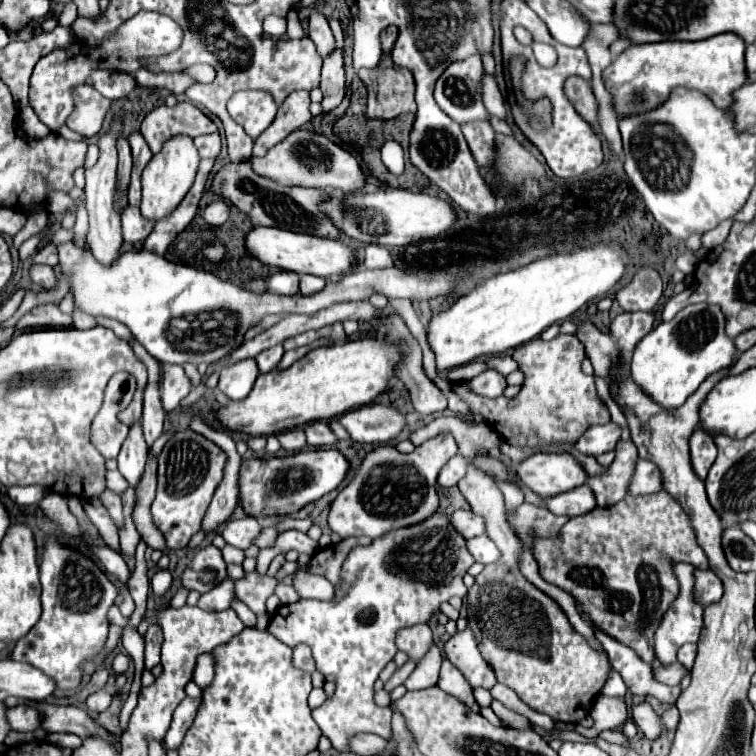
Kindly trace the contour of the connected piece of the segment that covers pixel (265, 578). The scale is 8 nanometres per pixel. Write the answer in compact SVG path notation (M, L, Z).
M251 571L251 573L245 573L243 579L237 579L233 583L235 583L235 595L257 613L257 619L259 619L257 627L265 629L269 623L265 601L273 593L273 587L277 585L277 581L271 581L269 575L257 575L257 571Z

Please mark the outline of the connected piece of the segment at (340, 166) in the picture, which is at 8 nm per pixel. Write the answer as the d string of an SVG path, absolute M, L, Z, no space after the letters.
M297 129L293 135L285 137L281 143L277 143L265 157L251 159L253 169L261 173L263 177L273 177L275 181L281 181L283 185L301 185L301 187L335 187L343 189L345 193L353 193L363 187L365 173L361 171L357 159L335 145L325 135L317 135L307 129Z

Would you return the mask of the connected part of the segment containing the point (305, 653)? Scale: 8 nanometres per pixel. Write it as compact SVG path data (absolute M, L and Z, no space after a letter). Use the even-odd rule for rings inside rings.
M297 645L293 649L293 665L305 673L313 673L315 671L315 661L311 657L311 649L307 645Z

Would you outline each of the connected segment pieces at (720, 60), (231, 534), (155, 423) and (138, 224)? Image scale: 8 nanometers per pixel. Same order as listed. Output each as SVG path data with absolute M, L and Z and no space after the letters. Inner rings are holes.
M721 33L705 41L663 41L643 43L625 49L603 71L603 83L615 99L617 113L639 113L641 109L653 109L675 87L697 89L705 93L717 107L727 109L733 105L733 91L747 83L745 69L745 41L735 33Z
M238 501L232 513L231 521L227 521L227 523L223 525L223 529L218 528L215 534L223 535L223 539L225 539L229 545L237 547L237 549L247 549L247 547L253 543L253 539L259 535L259 531L261 531L261 525L257 523L257 519L246 517L245 510L240 501Z
M131 337L127 341L133 349L133 353L139 357L139 361L147 367L149 373L149 381L147 387L143 391L143 417L141 417L141 427L145 433L145 441L147 445L153 445L153 441L163 433L163 421L165 421L165 411L161 407L161 399L159 399L159 387L161 387L161 365L155 357L151 357L145 347Z
M127 207L121 213L121 221L123 221L123 241L129 245L141 245L153 229L153 225L149 225L149 221L141 217L139 207Z

